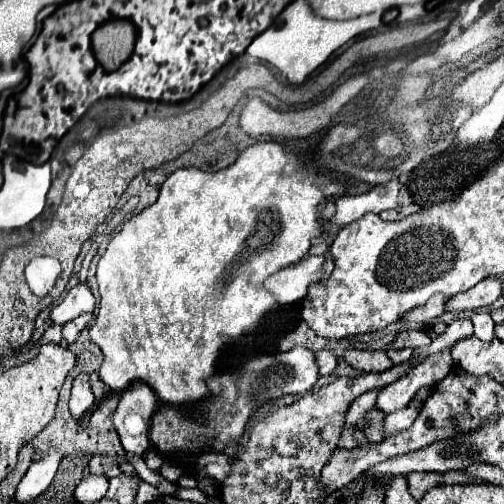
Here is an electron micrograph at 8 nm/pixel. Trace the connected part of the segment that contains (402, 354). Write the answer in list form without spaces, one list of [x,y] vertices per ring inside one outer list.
[[[399,349],[399,351],[387,351],[387,357],[393,361],[393,365],[401,365],[401,363],[407,363],[413,355],[413,349]]]

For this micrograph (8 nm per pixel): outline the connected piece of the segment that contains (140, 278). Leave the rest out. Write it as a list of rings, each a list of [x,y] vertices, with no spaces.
[[[259,141],[251,147],[247,147],[233,165],[229,165],[227,169],[215,171],[215,173],[207,173],[207,171],[195,169],[195,167],[177,169],[175,173],[171,173],[161,187],[159,199],[123,223],[123,229],[109,241],[105,253],[101,255],[101,259],[97,263],[97,283],[99,283],[101,307],[99,307],[99,319],[89,329],[89,335],[91,335],[91,341],[97,343],[103,351],[103,365],[99,369],[99,379],[107,387],[111,387],[111,391],[117,391],[117,393],[121,393],[123,389],[127,389],[129,385],[133,385],[137,381],[145,383],[155,391],[155,395],[163,403],[169,403],[169,405],[187,405],[187,403],[195,403],[195,401],[209,397],[207,379],[213,377],[213,369],[215,369],[221,347],[239,341],[243,335],[255,333],[255,329],[259,329],[259,321],[263,321],[263,317],[267,313],[271,313],[271,309],[279,307],[279,303],[273,299],[273,295],[269,291],[261,289],[263,281],[271,273],[275,273],[291,263],[297,263],[307,255],[311,241],[323,233],[323,225],[319,223],[319,217],[321,217],[319,207],[323,207],[323,203],[327,199],[337,197],[339,193],[347,193],[345,183],[315,173],[303,161],[301,155],[289,151],[279,141]]]

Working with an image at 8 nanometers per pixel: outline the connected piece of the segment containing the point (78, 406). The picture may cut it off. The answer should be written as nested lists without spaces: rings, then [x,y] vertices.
[[[81,373],[73,381],[71,389],[71,399],[69,399],[69,411],[75,419],[79,419],[85,411],[89,411],[95,403],[91,385],[89,385],[89,373]]]

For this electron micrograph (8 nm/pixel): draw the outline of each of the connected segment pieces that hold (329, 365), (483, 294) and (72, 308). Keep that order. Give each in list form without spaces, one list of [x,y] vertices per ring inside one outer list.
[[[323,349],[323,351],[319,351],[315,357],[317,357],[317,363],[319,363],[319,373],[321,373],[321,375],[331,375],[333,369],[335,369],[335,365],[337,365],[337,359],[335,359],[333,351]]]
[[[489,277],[479,281],[475,287],[451,297],[451,301],[447,303],[447,309],[453,313],[459,313],[463,309],[481,309],[497,301],[501,293],[503,293],[503,279]]]
[[[77,285],[73,287],[67,297],[51,309],[51,319],[55,325],[65,325],[73,317],[79,317],[85,311],[93,311],[95,307],[95,297],[91,295],[87,285]]]

